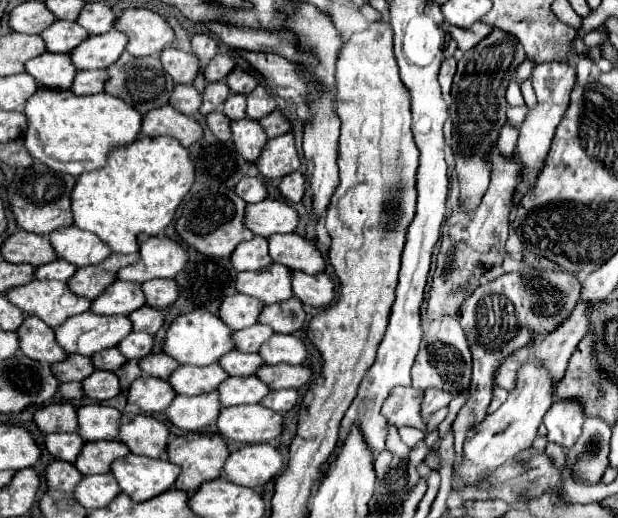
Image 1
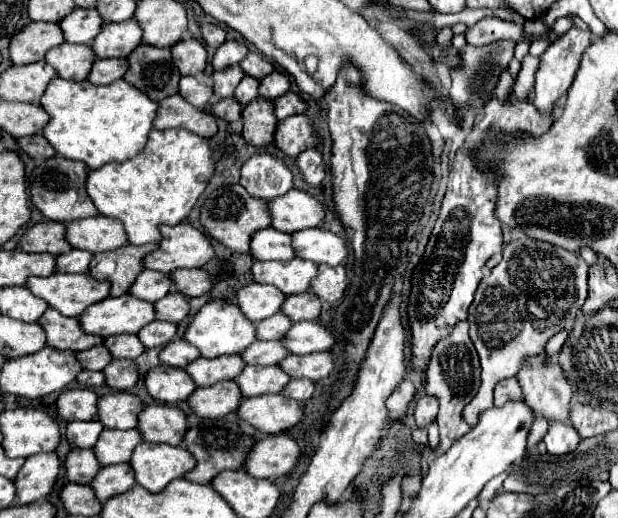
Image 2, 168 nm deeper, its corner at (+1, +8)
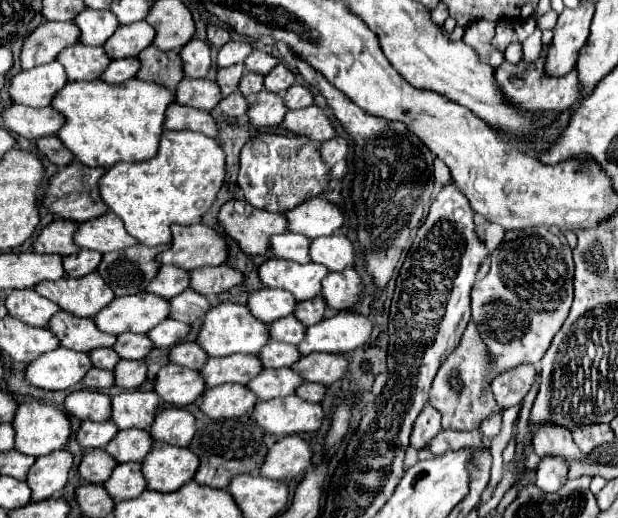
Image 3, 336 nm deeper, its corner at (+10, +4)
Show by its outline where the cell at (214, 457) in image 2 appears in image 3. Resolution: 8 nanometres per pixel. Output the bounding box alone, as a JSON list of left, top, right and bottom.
[188,417,266,489]

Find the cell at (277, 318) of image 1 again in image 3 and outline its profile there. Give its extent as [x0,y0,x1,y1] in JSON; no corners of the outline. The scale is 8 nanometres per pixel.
[294,295,324,325]

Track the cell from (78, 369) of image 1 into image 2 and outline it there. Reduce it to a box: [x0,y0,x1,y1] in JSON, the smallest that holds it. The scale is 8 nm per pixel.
[77,345,111,371]

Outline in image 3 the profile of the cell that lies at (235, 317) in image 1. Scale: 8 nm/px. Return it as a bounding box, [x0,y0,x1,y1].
[248,289,296,323]

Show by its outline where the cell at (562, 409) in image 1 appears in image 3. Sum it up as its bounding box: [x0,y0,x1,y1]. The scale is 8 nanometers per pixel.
[536,455,568,491]

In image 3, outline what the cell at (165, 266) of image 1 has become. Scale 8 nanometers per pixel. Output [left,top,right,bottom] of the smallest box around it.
[158,225,228,271]

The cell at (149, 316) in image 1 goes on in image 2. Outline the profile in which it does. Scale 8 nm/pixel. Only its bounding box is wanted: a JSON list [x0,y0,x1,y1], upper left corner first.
[155,291,191,323]

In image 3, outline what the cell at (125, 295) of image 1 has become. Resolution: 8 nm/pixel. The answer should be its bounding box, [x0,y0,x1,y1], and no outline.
[146,265,188,299]

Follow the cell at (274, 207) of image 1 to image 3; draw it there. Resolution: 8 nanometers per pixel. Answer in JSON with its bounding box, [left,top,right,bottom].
[284,199,342,239]

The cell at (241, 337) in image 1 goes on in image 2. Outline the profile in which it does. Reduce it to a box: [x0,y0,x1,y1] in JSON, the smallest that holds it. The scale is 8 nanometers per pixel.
[257,313,293,341]

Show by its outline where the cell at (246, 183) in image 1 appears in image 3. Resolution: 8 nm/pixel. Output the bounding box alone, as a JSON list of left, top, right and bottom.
[238,133,328,213]

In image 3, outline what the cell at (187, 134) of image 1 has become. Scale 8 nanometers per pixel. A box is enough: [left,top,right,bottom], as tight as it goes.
[164,103,218,137]

